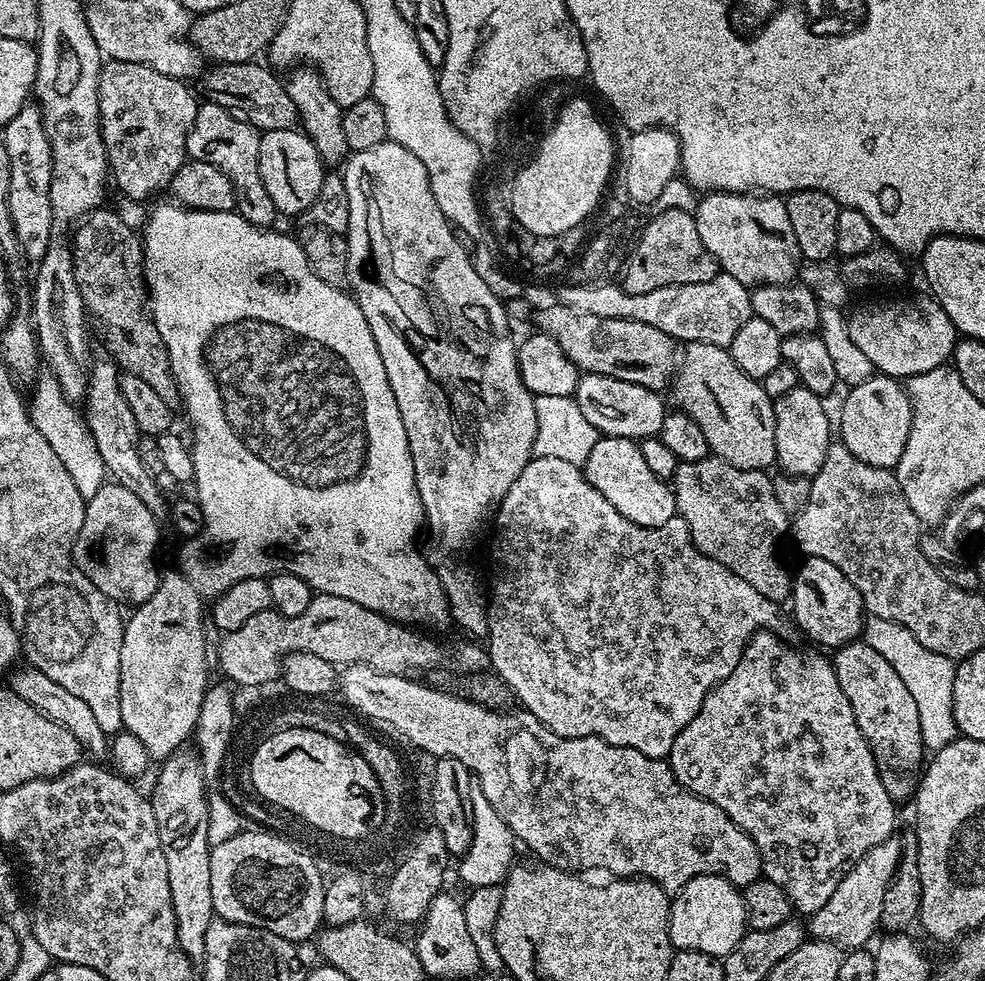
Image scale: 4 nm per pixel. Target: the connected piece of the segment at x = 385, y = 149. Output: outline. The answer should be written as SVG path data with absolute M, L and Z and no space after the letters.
M384 140L378 146L370 146L370 150L362 150L361 152L351 153L345 159L342 165L342 175L346 182L346 198L350 198L350 222L348 223L348 278L346 281L347 287L350 289L350 295L355 300L357 306L362 310L362 314L366 318L366 322L370 326L370 334L374 334L374 342L378 346L378 354L382 354L382 366L386 366L386 378L390 382L390 390L394 390L394 399L398 401L398 414L402 414L402 426L406 426L406 438L410 442L410 454L414 458L414 478L418 486L418 494L420 495L420 505L422 513L428 519L428 528L432 531L432 540L436 543L436 548L441 552L440 564L435 565L436 576L440 579L440 584L444 587L444 596L448 599L448 611L453 621L457 620L466 631L469 632L469 637L484 638L488 634L488 601L489 597L480 589L480 584L476 581L476 576L472 573L472 568L468 564L460 564L460 555L463 552L468 552L480 540L480 535L484 532L484 523L491 521L495 517L496 511L500 508L502 498L506 498L506 490L510 490L510 486L514 486L514 482L518 478L518 474L522 474L522 470L526 470L528 461L533 457L533 448L535 446L535 434L538 430L538 416L535 413L535 400L532 391L528 389L522 382L520 377L520 367L518 366L518 358L516 357L516 350L518 347L517 337L512 337L512 328L508 325L508 312L505 301L500 299L490 290L486 282L478 276L478 270L475 269L473 264L473 257L470 255L469 249L463 248L460 245L461 237L454 231L453 225L449 224L448 219L442 214L442 210L438 206L438 202L434 202L434 194L430 190L430 178L426 166L422 166L422 162L418 162L418 158L414 158L414 154L410 154L410 150L406 150L406 146L396 144L392 140Z

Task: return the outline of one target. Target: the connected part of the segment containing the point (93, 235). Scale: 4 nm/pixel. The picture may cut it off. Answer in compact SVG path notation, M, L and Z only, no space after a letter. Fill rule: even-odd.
M101 206L88 213L75 225L70 236L72 246L72 261L74 262L74 278L80 287L84 299L84 307L96 319L100 327L100 336L108 347L107 355L111 357L118 369L134 374L147 382L173 410L182 404L176 379L170 370L170 358L166 354L166 346L154 326L149 309L146 307L146 285L144 283L144 245L137 229L126 226L119 218L116 210L107 212L107 207Z

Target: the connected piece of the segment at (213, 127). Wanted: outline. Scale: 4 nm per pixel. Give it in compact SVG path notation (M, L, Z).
M204 102L196 109L196 121L186 138L186 156L189 160L210 162L218 166L226 178L236 187L235 211L239 212L246 222L268 230L278 219L278 213L266 186L262 186L262 170L258 162L261 133L253 128L247 120L241 118L233 109L224 108L221 104Z

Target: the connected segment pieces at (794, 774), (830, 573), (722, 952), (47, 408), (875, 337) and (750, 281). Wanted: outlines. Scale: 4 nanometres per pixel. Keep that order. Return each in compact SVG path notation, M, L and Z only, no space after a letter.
M761 630L752 635L744 648L738 666L721 684L708 691L696 717L686 726L686 730L682 730L682 734L678 734L678 738L674 738L674 746L666 759L671 764L672 772L678 778L680 785L694 795L714 802L714 806L721 808L739 828L746 830L746 834L750 834L750 838L758 846L764 863L763 875L782 889L786 898L790 898L793 909L797 913L811 914L822 910L822 906L830 902L830 894L838 890L838 882L842 882L844 875L867 852L874 850L874 846L893 839L895 832L892 831L896 828L898 804L890 798L890 794L886 794L884 777L880 769L876 767L872 748L866 742L854 718L850 698L846 698L842 686L838 686L838 678L831 659L827 655L824 657L815 656L812 652L799 652L798 649L783 644L774 633L775 631L772 630Z
M807 557L800 569L795 569L790 605L796 615L796 624L816 644L835 650L849 644L864 631L866 613L862 594L854 590L854 582L826 558Z
M699 876L690 878L686 886L675 893L670 900L672 909L668 915L670 942L676 952L694 950L723 958L742 942L750 928L748 906L744 903L744 893L730 883L725 876Z
M51 374L41 375L31 392L30 415L34 426L38 426L42 438L50 442L54 454L62 458L62 466L66 466L70 478L74 478L74 486L78 486L78 494L82 494L84 501L94 498L94 494L98 494L98 490L106 482L106 471L102 455L95 448L94 438L82 423L81 415L76 414L77 405L64 395L62 386Z
M931 295L913 300L884 300L881 304L864 304L847 313L848 333L870 358L877 373L907 378L926 374L926 370L945 367L956 349L958 333L950 314Z
M710 192L703 198L705 200L694 208L698 238L702 238L702 246L706 246L706 250L710 250L710 254L723 272L738 278L738 282L749 286L787 284L797 279L796 271L799 270L800 264L802 265L798 238L794 238L794 230L790 227L788 205L779 195Z

